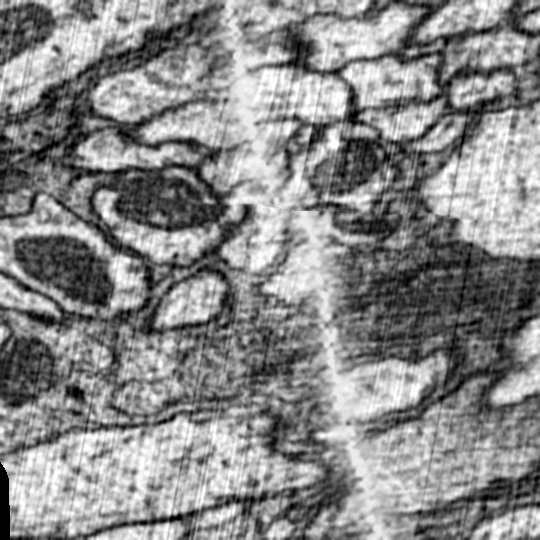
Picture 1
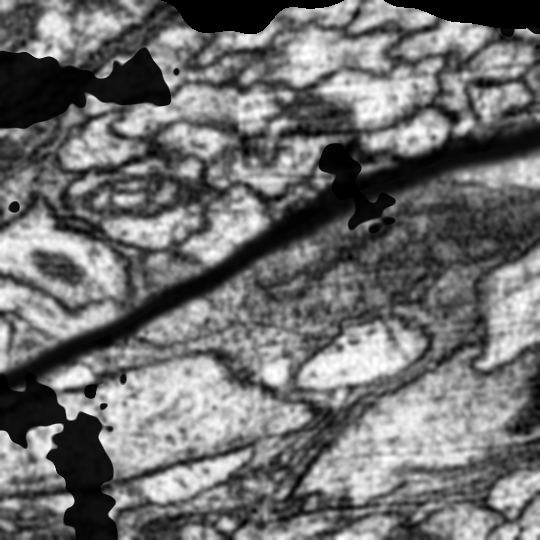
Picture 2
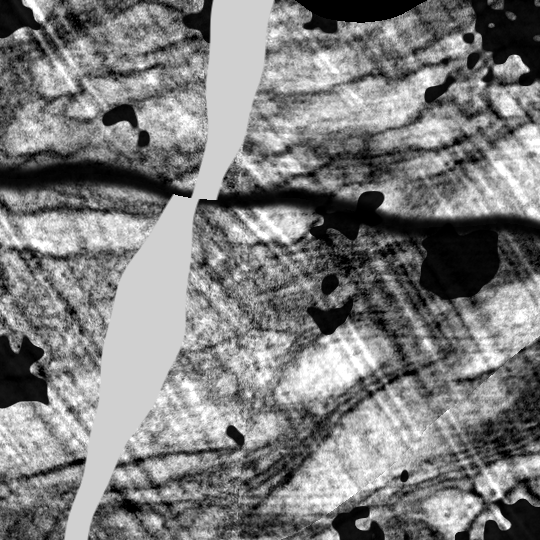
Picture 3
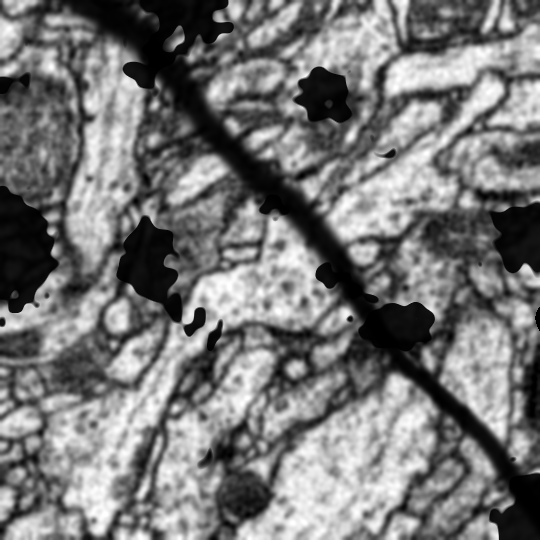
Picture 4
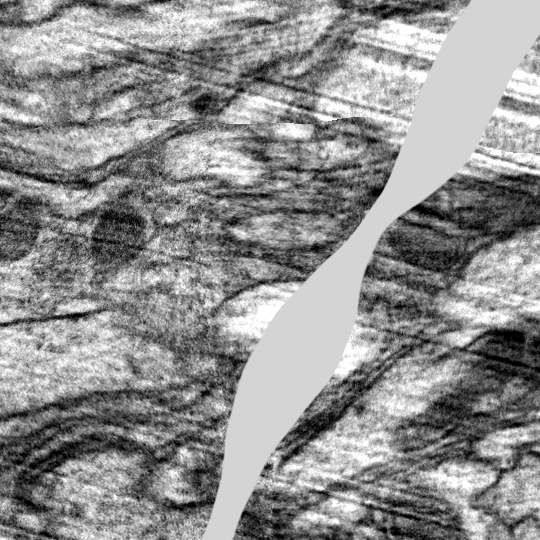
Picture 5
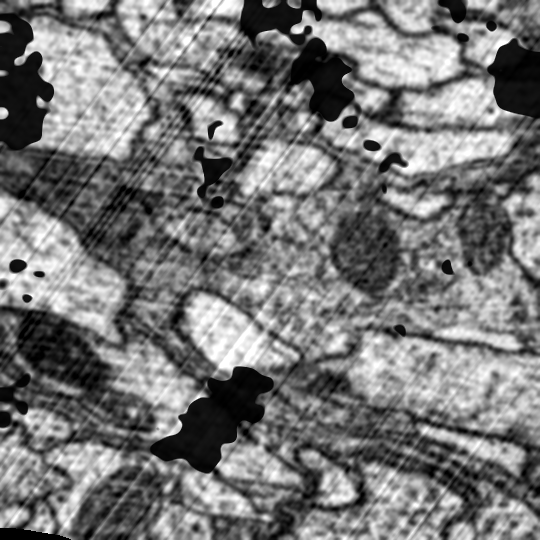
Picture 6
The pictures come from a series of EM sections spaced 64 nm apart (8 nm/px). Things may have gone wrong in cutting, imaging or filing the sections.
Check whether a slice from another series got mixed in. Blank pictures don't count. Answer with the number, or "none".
4

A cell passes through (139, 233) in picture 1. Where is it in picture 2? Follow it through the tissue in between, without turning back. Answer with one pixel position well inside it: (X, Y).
(149, 204)

